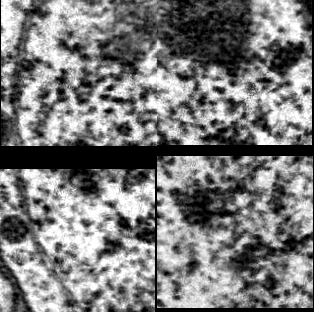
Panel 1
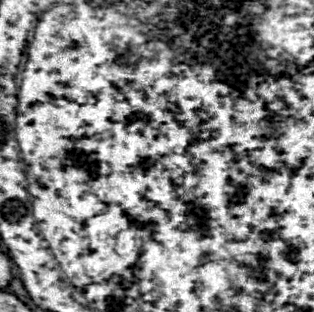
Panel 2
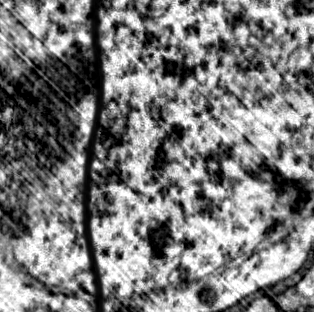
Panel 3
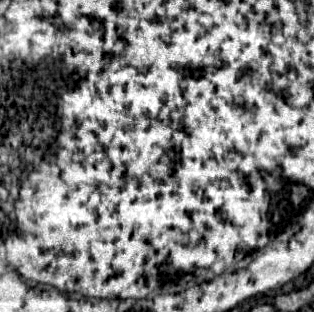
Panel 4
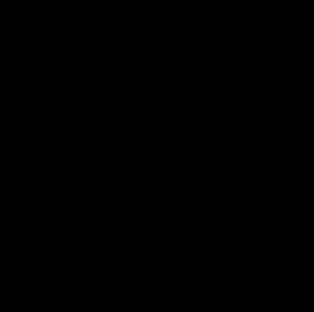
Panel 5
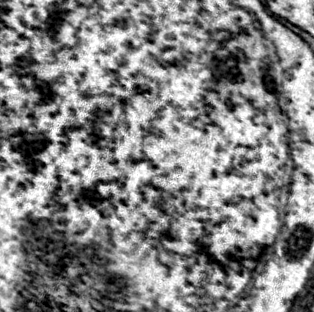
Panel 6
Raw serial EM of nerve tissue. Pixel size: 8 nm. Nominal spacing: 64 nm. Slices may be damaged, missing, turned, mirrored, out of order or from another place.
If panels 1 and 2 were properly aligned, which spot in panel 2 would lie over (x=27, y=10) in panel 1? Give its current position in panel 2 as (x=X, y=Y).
(x=32, y=16)

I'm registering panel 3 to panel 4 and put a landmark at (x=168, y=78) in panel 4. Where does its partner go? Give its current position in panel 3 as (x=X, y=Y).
(x=155, y=77)

